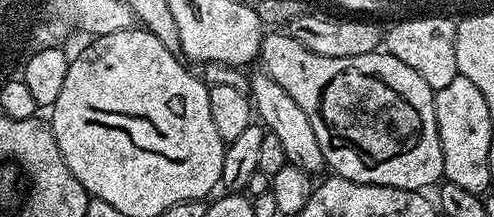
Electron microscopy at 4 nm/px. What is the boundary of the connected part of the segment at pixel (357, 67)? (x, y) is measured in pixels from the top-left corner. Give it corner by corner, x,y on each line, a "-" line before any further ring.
278,32
265,33
259,61
306,112
333,175
351,182
421,192
444,178
434,116
436,95
414,68
387,52
349,58
318,56
287,32
274,33

